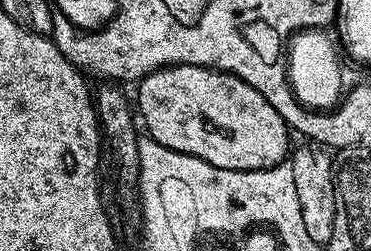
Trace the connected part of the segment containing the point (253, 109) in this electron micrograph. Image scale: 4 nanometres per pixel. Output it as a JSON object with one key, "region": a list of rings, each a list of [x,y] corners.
{"region":[[[177,64],[151,72],[138,81],[137,88],[137,112],[142,127],[147,127],[146,135],[169,150],[238,172],[274,168],[288,155],[289,129],[281,114],[253,86],[230,72]]]}

